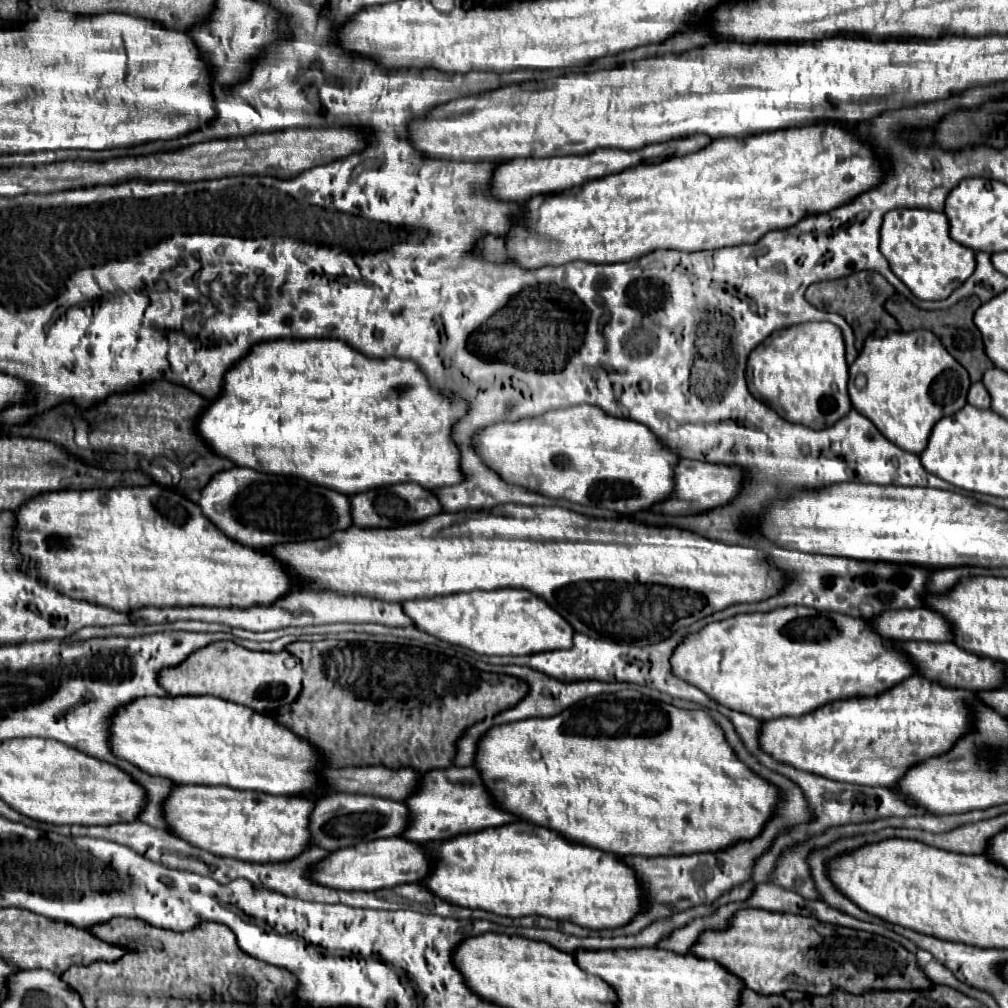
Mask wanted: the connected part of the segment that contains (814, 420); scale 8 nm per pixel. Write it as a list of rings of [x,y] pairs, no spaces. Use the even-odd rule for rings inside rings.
[[[800,323],[774,331],[764,343],[760,343],[750,353],[746,365],[746,383],[752,395],[762,403],[768,403],[768,407],[774,407],[774,411],[782,419],[788,419],[790,423],[808,425],[814,429],[834,425],[852,409],[846,391],[848,363],[844,357],[844,339],[840,329],[832,323]]]

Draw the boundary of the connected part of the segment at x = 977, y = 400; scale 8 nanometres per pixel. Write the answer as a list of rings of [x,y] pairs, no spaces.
[[[980,381],[972,383],[972,387],[968,391],[968,403],[978,409],[990,409],[990,395]]]

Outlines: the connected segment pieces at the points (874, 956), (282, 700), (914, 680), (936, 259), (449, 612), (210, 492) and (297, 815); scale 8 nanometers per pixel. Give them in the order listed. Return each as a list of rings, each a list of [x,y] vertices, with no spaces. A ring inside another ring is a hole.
[[[740,909],[724,931],[700,933],[690,953],[712,959],[760,995],[796,989],[808,995],[828,995],[834,989],[866,993],[872,989],[928,989],[932,983],[902,945],[866,931],[826,925],[814,917]]]
[[[218,641],[194,651],[184,663],[176,667],[162,669],[158,673],[158,683],[168,691],[168,695],[214,695],[244,707],[264,713],[282,705],[292,703],[300,693],[302,667],[294,655],[288,651],[280,653],[256,653],[248,651],[232,641]]]
[[[912,675],[874,697],[838,699],[800,717],[766,721],[760,727],[760,747],[780,763],[832,781],[894,787],[910,765],[948,751],[970,729],[966,703],[972,699],[976,699],[972,691],[942,687]]]
[[[892,209],[884,215],[880,231],[880,253],[890,263],[894,275],[924,301],[946,299],[974,271],[976,261],[970,247],[950,237],[950,223],[944,213],[928,209]]]
[[[470,591],[462,595],[440,595],[440,599],[414,599],[402,603],[402,607],[408,611],[416,629],[480,655],[534,655],[536,651],[572,647],[574,629],[570,623],[530,591]]]
[[[242,467],[216,473],[214,479],[210,479],[200,489],[200,499],[196,505],[224,535],[230,535],[230,539],[248,547],[322,539],[352,525],[350,503],[346,495],[296,477],[268,475]]]
[[[172,785],[172,795],[164,799],[168,827],[180,839],[220,857],[268,863],[296,857],[308,843],[308,817],[314,803],[304,797],[270,795],[212,785]]]

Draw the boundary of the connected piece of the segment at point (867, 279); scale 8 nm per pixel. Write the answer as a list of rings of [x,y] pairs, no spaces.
[[[860,271],[860,273],[846,275],[836,281],[822,281],[822,283],[810,285],[806,289],[806,301],[812,303],[816,309],[834,311],[834,313],[842,315],[846,319],[846,323],[852,327],[854,337],[856,337],[856,347],[860,349],[864,339],[872,333],[872,321],[886,329],[898,329],[896,319],[892,315],[888,315],[882,307],[884,299],[886,299],[884,293],[892,293],[892,285],[882,275],[878,275],[876,271]]]

